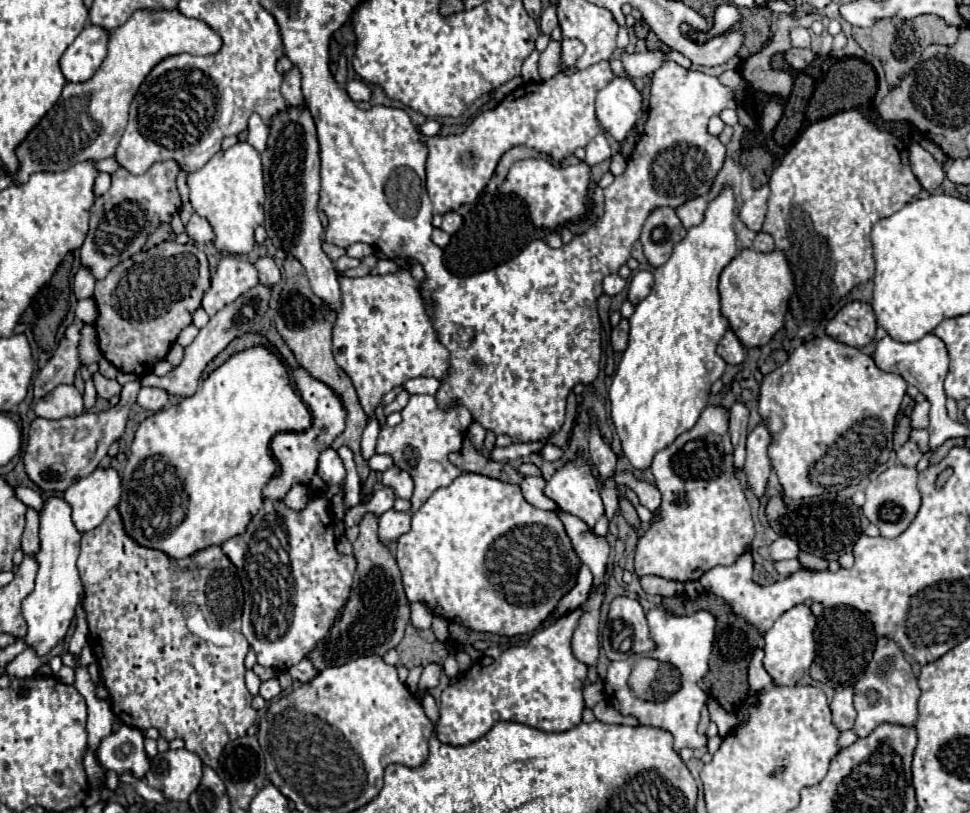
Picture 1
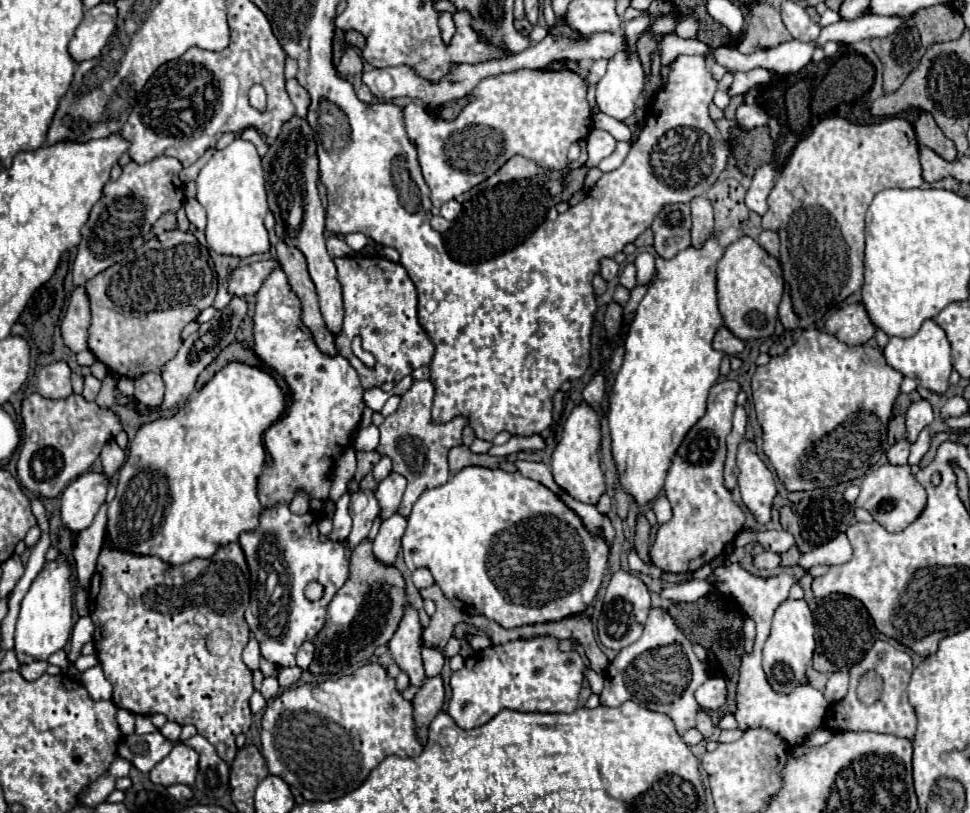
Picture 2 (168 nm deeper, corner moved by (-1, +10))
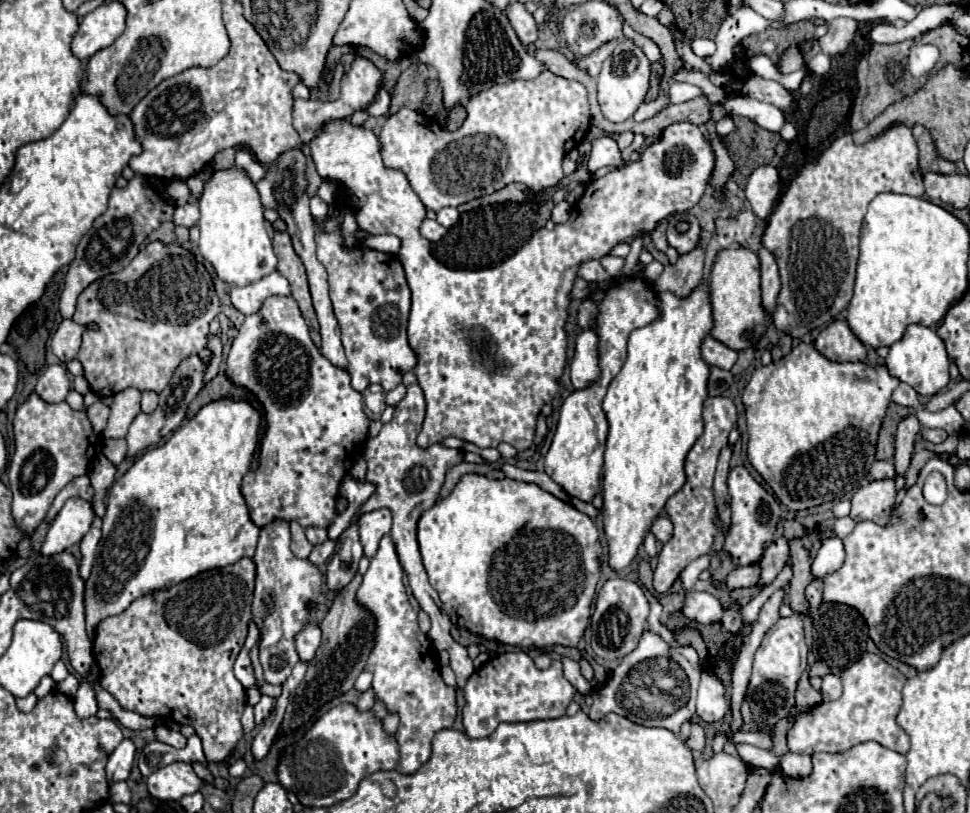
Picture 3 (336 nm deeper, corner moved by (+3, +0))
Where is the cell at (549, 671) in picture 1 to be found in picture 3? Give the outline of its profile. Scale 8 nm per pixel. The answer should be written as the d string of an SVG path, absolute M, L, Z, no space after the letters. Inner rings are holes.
M506 652L488 660L476 670L464 688L464 728L470 738L490 736L502 722L532 722L560 718L576 690L562 674L562 664L554 660L546 670L538 670L526 652Z

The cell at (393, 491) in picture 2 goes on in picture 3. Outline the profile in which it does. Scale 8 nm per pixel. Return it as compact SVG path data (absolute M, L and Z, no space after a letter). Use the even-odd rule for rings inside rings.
M386 508L362 514L358 518L358 532L360 532L360 542L364 546L366 558L370 558L370 560L374 558L374 554L378 550L378 542L382 536L386 536L390 532L390 526L392 526L392 514Z

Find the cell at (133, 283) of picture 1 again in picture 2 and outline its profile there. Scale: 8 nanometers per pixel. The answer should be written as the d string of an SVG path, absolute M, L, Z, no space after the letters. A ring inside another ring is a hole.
M170 230L144 242L138 252L106 268L86 282L92 308L92 326L88 346L110 372L126 378L138 378L146 372L160 372L172 360L182 344L182 328L200 314L198 300L212 306L212 286L196 286L190 280L190 242L198 242L190 232ZM192 284L192 286L190 286ZM190 292L196 302L190 304Z

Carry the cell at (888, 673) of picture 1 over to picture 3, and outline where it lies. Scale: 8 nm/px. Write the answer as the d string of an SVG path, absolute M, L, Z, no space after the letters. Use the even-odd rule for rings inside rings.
M866 652L856 664L842 670L840 674L844 692L834 702L820 702L808 712L796 716L794 726L788 730L788 748L798 754L816 752L844 752L860 742L874 740L890 750L906 754L910 740L906 732L896 724L896 714L902 706L902 688L906 678L894 666L884 662L880 656Z

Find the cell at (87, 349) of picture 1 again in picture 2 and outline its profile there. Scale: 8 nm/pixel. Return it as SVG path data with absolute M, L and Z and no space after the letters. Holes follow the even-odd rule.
M76 286L62 320L62 338L72 352L88 350L88 328L90 328L90 302L84 286Z

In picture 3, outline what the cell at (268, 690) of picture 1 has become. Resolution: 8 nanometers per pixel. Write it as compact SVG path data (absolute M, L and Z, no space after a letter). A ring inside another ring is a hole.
M262 696L262 700L254 706L254 722L256 722L256 724L262 724L264 718L272 712L272 708L274 708L274 698Z

